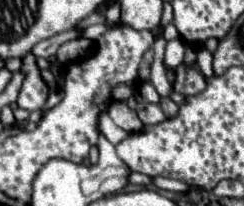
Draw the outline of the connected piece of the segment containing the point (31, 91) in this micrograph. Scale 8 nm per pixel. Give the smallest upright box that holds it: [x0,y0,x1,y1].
[17,54,47,110]

